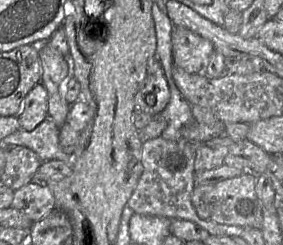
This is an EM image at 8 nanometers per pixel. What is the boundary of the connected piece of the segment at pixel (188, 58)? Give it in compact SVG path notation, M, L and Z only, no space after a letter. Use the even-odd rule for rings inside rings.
M174 27L172 54L175 66L188 74L202 74L214 52L211 41L184 27Z

